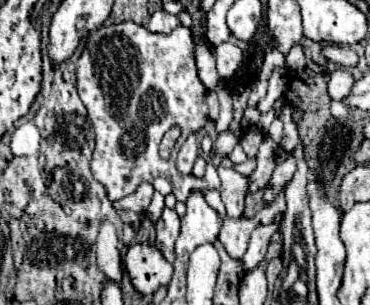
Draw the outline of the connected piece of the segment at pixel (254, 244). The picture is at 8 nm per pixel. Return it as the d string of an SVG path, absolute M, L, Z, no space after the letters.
M274 221L272 225L254 229L252 239L250 239L250 245L248 245L246 253L242 255L242 267L246 267L246 273L250 273L250 271L262 261L262 257L266 255L270 237L276 233L276 229L278 229L278 227L276 227L276 221Z

